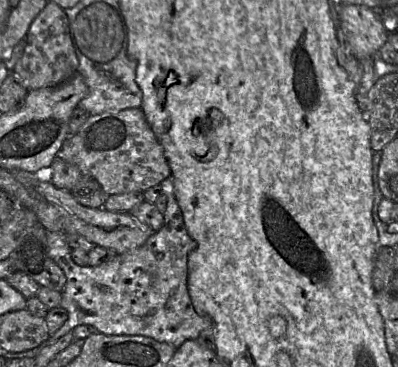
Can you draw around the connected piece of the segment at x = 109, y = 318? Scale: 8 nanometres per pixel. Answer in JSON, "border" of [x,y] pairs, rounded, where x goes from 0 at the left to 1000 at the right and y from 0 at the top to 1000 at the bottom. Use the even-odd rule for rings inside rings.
{"border":[[[432,480],[405,499],[407,526],[420,537],[420,564],[407,621],[382,638],[367,659],[304,695],[281,711],[249,725],[198,725],[181,700],[181,678],[161,632],[118,635],[121,692],[158,736],[168,768],[156,793],[153,837],[171,847],[171,869],[158,888],[108,935],[101,948],[128,940],[148,921],[178,905],[196,886],[226,886],[269,913],[359,913],[402,932],[415,932],[442,951],[467,926],[492,926],[503,905],[533,886],[530,866],[508,861],[490,845],[472,785],[472,711],[477,692],[492,678],[492,657],[477,643],[462,605],[457,569],[437,518]]]}

